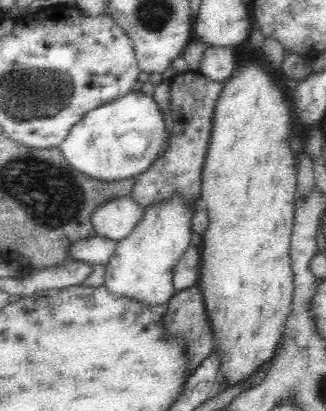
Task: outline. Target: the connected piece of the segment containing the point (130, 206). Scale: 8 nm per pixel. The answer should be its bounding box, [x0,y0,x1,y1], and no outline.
[91,196,144,241]

